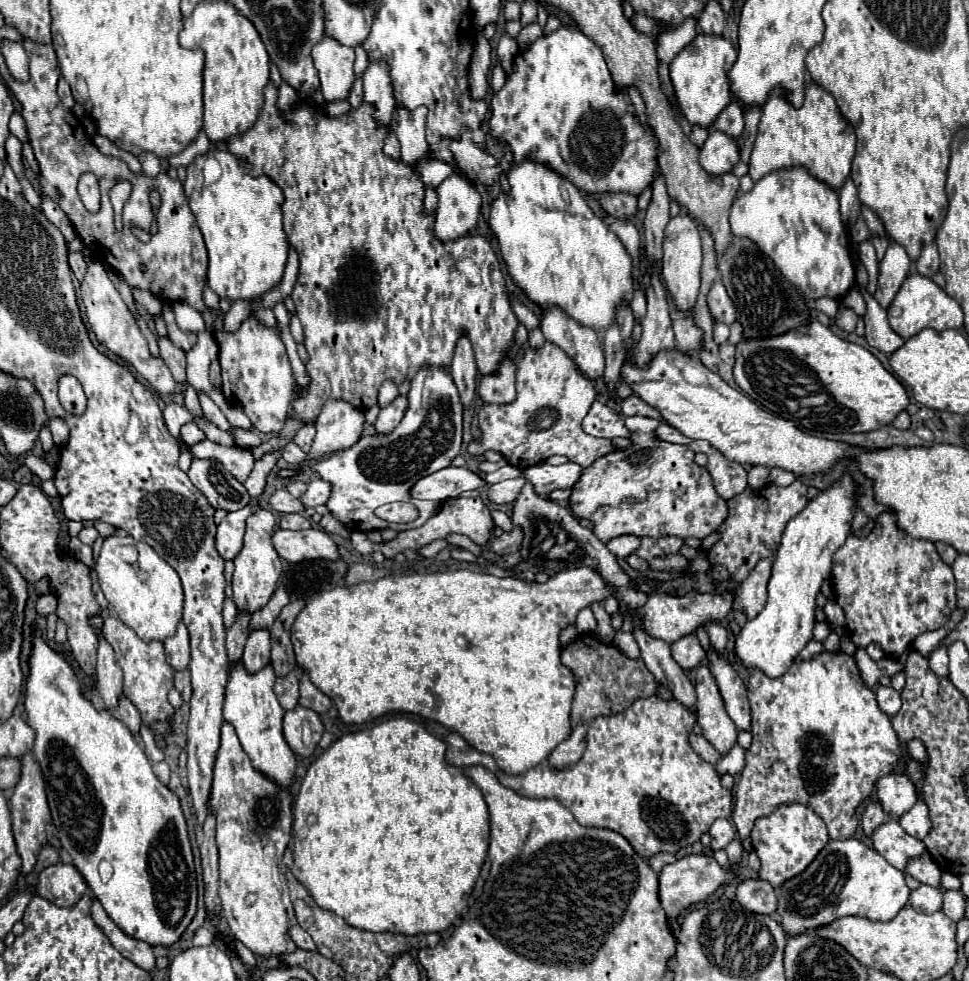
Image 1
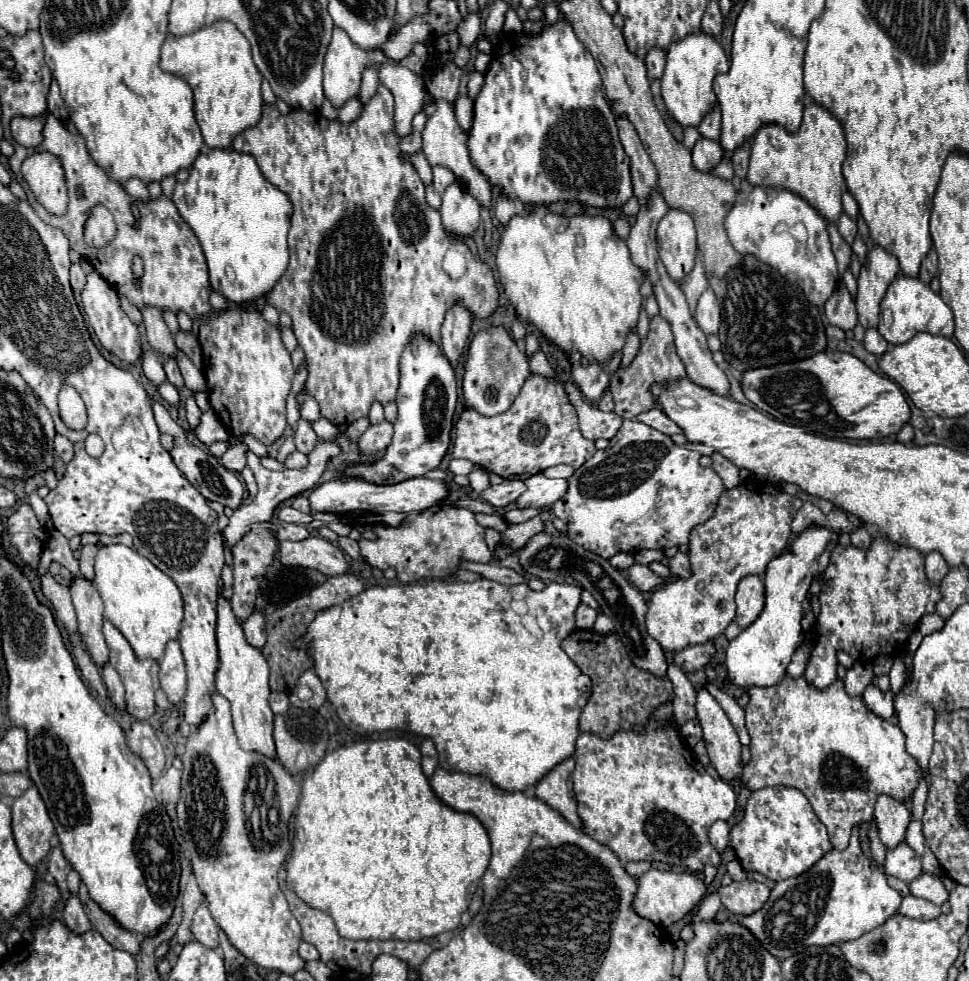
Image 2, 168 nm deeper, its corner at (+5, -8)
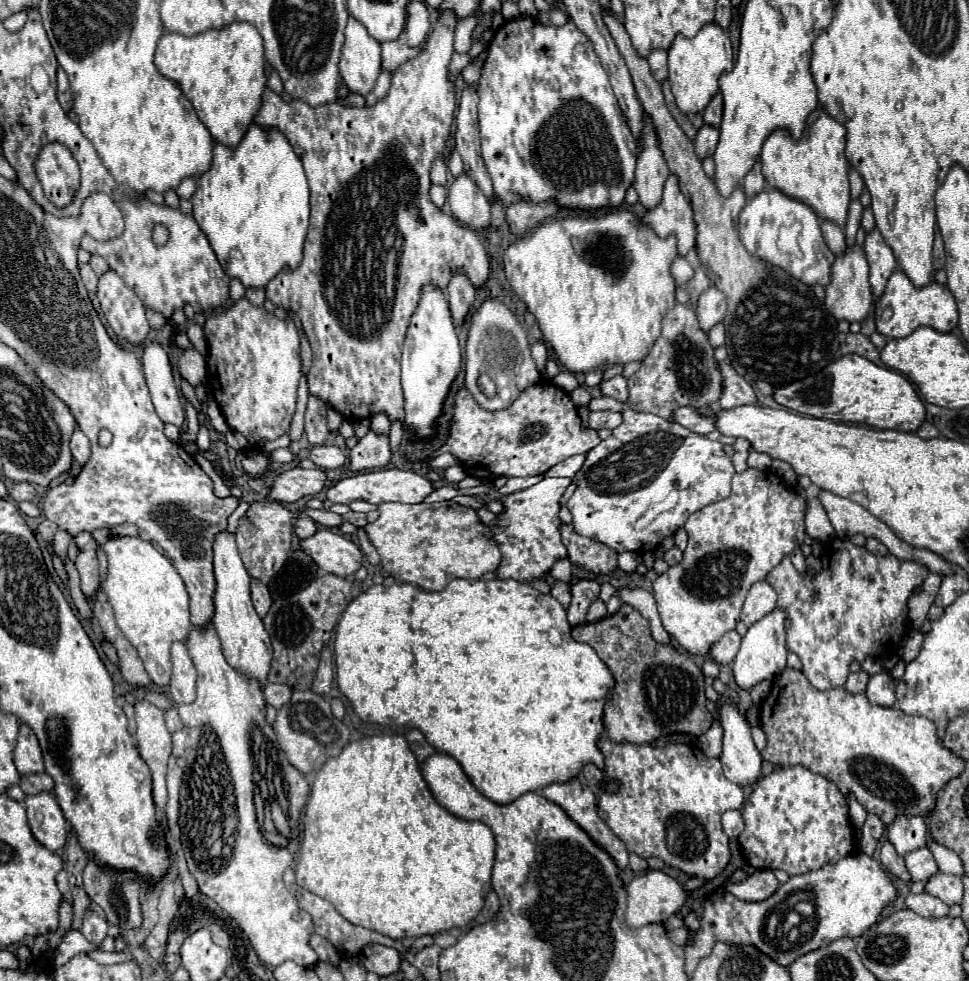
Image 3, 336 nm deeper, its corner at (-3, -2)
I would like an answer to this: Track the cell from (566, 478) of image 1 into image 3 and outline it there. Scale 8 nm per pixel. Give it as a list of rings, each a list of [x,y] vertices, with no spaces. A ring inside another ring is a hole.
[[[544,478],[532,488],[508,494],[500,500],[504,510],[496,514],[492,522],[484,524],[484,530],[490,532],[490,538],[498,544],[502,552],[502,562],[496,568],[496,578],[514,578],[518,582],[532,582],[536,578],[544,580],[554,562],[568,556],[566,546],[560,538],[562,522],[558,518],[558,510],[560,498],[570,482],[570,478]]]

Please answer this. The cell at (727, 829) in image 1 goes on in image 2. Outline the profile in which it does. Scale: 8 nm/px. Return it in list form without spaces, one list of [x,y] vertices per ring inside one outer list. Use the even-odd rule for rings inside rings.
[[[722,820],[714,822],[714,824],[710,826],[708,840],[710,840],[710,844],[712,844],[720,854],[722,854],[724,848],[728,846],[728,842],[730,842],[730,828],[728,828],[728,824],[722,822]]]

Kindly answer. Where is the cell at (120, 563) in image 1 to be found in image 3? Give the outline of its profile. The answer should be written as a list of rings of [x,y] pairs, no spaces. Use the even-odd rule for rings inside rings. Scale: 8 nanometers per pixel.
[[[130,536],[110,538],[102,548],[108,556],[108,576],[102,584],[102,592],[112,604],[116,624],[138,650],[152,682],[164,686],[170,682],[172,672],[170,646],[176,640],[186,642],[192,626],[184,582],[168,558],[146,540]]]

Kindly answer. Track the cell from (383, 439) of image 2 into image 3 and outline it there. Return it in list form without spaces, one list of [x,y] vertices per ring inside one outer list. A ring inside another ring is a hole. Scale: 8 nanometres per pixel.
[[[372,430],[358,440],[358,444],[350,450],[350,470],[374,470],[384,468],[390,462],[390,446],[388,436],[376,436]]]

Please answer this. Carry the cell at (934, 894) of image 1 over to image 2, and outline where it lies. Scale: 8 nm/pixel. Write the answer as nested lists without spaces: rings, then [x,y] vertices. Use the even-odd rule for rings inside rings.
[[[908,894],[904,900],[902,900],[902,906],[900,906],[900,914],[908,916],[908,918],[916,918],[916,920],[934,920],[938,918],[942,912],[936,904],[924,900],[924,898],[916,898],[912,894]]]

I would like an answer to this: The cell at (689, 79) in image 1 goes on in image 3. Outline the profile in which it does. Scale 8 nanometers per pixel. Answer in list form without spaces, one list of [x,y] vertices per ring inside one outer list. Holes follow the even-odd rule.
[[[706,24],[694,38],[678,34],[668,50],[668,80],[674,84],[674,98],[684,114],[702,112],[712,96],[718,92],[718,78],[722,72],[732,70],[734,54],[730,38],[718,24]]]

